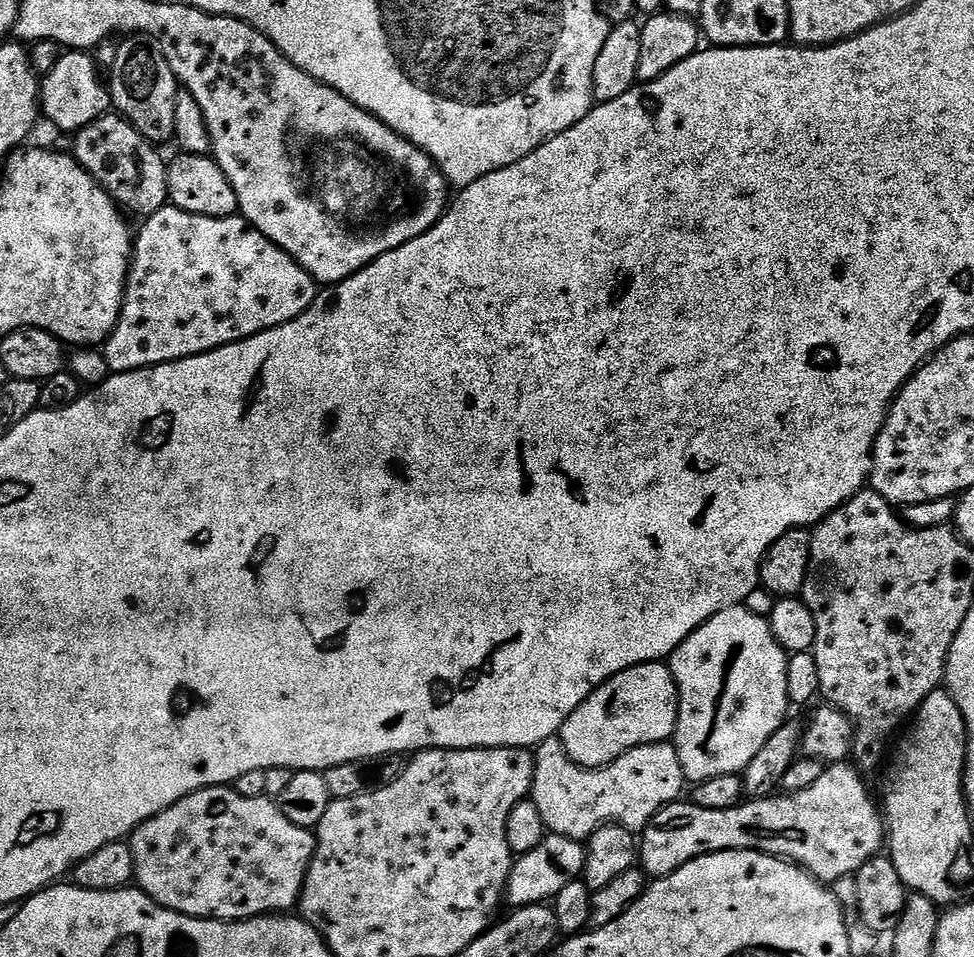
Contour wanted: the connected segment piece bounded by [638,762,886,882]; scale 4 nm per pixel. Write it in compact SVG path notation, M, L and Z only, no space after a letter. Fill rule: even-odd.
M841 762L827 765L822 778L818 778L814 786L806 786L806 790L777 794L767 800L748 800L730 810L702 810L702 806L691 802L668 804L646 825L639 837L639 863L649 877L659 878L676 872L686 866L686 862L699 856L741 848L790 860L821 882L835 882L847 876L855 876L863 864L881 855L886 844L886 820L882 815L881 805L877 799L875 802L872 798L863 779L865 777L859 768L851 763Z

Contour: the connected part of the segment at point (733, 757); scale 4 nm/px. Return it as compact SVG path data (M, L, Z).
M741 606L727 608L710 618L686 642L673 650L670 657L672 676L680 691L680 713L674 743L682 762L684 779L699 782L718 778L718 774L740 774L766 746L766 742L786 722L790 711L786 690L786 666L789 653L774 638L767 619Z

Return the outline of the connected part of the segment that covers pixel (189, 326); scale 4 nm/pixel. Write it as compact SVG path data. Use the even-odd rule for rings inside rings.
M166 206L141 224L144 225L140 232L138 228L134 240L120 320L102 345L109 373L173 364L175 360L245 340L298 318L316 301L318 285L312 275L239 214L206 218Z

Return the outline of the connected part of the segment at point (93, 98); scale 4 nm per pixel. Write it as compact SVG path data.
M68 50L60 61L43 77L40 85L40 107L43 119L49 120L56 128L75 134L81 128L90 126L100 116L109 115L112 108L112 93L109 85L100 81L100 72L84 50Z

